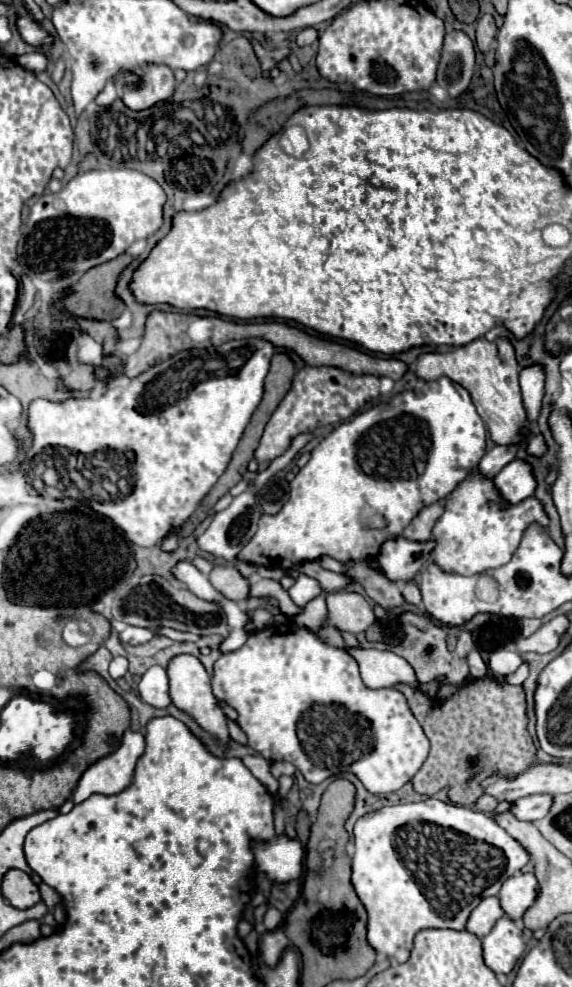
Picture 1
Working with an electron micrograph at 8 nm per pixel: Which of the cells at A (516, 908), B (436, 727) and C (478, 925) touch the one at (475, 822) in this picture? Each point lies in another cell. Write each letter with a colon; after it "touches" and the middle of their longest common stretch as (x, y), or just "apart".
A: touches (505, 881)
B: touches (460, 804)
C: touches (476, 906)

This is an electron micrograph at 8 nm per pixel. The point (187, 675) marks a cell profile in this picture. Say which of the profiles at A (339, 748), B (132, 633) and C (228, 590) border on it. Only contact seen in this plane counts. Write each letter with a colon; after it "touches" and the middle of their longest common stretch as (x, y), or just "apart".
A: touches (212, 692)
B: apart
C: apart

